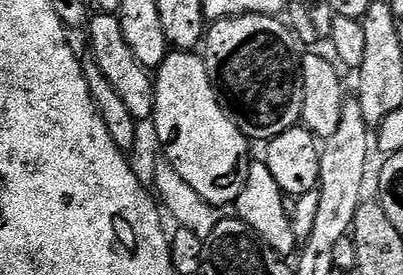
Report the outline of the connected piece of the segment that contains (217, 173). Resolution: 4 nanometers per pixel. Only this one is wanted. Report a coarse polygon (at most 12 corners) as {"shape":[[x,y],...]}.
{"shape":[[204,60],[155,70],[164,160],[207,203],[232,206],[251,142],[221,109]]}

